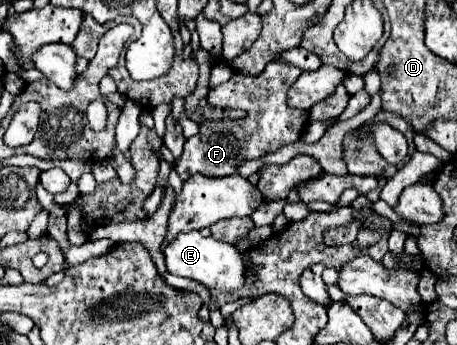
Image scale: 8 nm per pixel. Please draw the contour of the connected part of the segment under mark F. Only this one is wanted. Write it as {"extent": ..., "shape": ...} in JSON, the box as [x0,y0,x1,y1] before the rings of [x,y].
{"extent":[177,60,309,180],"shape":[[[277,60],[271,62],[265,68],[265,112],[257,114],[257,116],[247,116],[243,120],[233,120],[231,124],[219,124],[219,122],[207,122],[205,126],[201,126],[199,134],[189,138],[185,142],[185,150],[179,158],[177,164],[177,174],[181,176],[181,180],[193,176],[193,174],[205,174],[205,176],[229,176],[237,172],[237,166],[249,158],[261,158],[269,152],[279,150],[285,144],[291,144],[297,140],[297,130],[301,130],[301,114],[309,114],[309,112],[299,112],[293,110],[291,106],[287,106],[287,90],[291,88],[291,84],[299,78],[303,70]]]}

